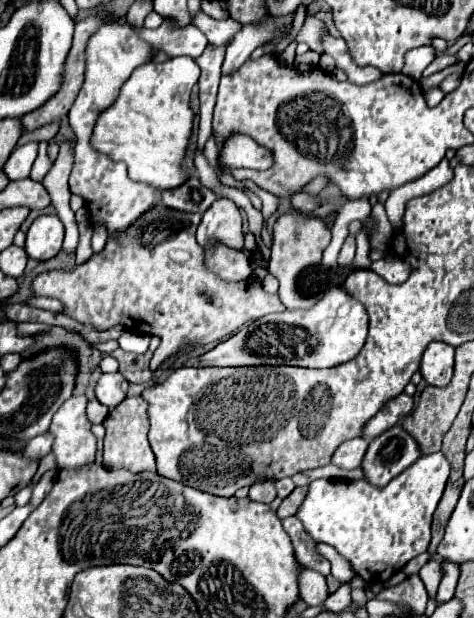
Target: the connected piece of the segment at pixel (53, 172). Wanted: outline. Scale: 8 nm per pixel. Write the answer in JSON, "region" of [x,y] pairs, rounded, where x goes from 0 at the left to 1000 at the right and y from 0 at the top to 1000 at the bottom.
{"region":[[[135,231],[127,238],[122,257],[114,261],[110,273],[93,286],[93,303],[105,312],[110,332],[118,335],[122,351],[139,367],[139,383],[135,383],[135,403],[139,406],[156,406],[165,396],[165,367],[160,367],[156,341],[143,332],[148,316],[152,316],[143,306],[143,283],[152,277],[152,254],[156,254],[156,244],[152,244],[148,231]]]}

